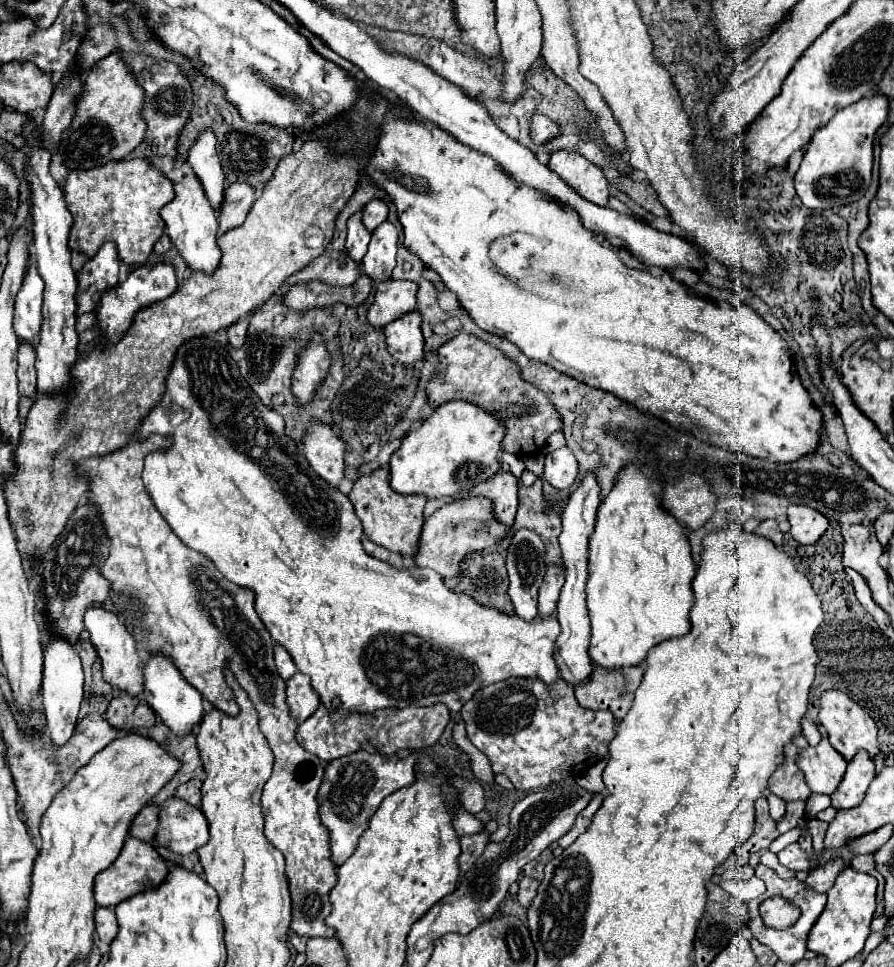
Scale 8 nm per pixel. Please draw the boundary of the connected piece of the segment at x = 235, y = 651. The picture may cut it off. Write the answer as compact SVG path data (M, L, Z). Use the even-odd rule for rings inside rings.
M151 434L145 440L131 440L129 444L125 444L123 448L107 456L87 458L87 462L79 462L75 466L77 474L89 480L87 482L89 502L97 506L99 520L109 538L109 556L101 566L101 574L111 582L111 602L117 608L117 614L121 616L123 624L135 636L137 648L145 650L147 654L169 656L171 662L179 668L181 676L193 688L197 688L203 698L207 698L215 708L219 708L227 716L237 716L237 704L233 700L231 688L225 682L225 668L233 672L237 682L247 692L249 700L255 704L259 714L259 728L265 734L275 754L273 774L263 788L261 804L263 804L263 816L265 816L265 836L277 850L283 852L287 860L287 880L289 880L289 890L293 900L291 930L299 936L309 936L309 938L313 936L333 938L335 932L333 928L325 926L325 918L331 912L329 892L337 882L337 874L331 862L327 828L321 824L319 812L317 812L319 808L317 790L323 780L325 764L317 756L303 750L295 740L295 728L299 722L289 714L289 706L285 702L285 680L279 676L273 662L273 638L253 608L253 602L255 602L253 592L249 588L231 584L203 554L181 544L179 538L173 534L171 526L155 508L151 496L143 486L141 472L143 472L145 456L155 450L165 450L169 446L171 446L169 436Z

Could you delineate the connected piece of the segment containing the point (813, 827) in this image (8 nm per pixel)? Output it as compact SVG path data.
M817 818L809 820L809 832L813 836L813 848L815 850L823 850L823 838L825 838L825 832L827 832L827 822L821 822Z

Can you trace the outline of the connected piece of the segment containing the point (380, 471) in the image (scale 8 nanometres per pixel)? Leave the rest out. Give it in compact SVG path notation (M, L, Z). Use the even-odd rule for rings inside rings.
M381 466L371 474L359 476L349 492L349 500L355 506L355 514L361 520L363 532L369 540L407 558L411 558L417 552L419 534L423 528L423 508L427 498L395 494L389 486L389 466Z

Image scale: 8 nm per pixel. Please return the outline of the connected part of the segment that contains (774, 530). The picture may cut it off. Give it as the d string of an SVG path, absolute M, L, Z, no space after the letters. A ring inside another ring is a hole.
M765 520L765 522L761 522L759 528L755 530L755 534L761 534L761 536L773 540L775 546L781 546L781 544L783 544L783 532L779 530L779 526L777 526L775 520Z

